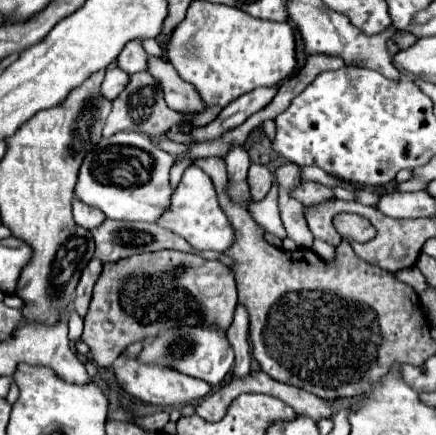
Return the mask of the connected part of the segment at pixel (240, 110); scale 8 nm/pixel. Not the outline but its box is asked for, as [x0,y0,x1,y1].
[191,88,277,142]

